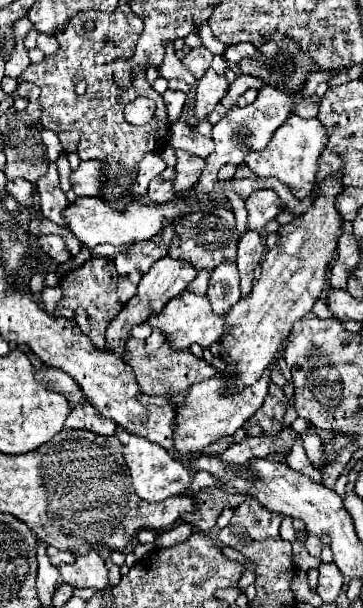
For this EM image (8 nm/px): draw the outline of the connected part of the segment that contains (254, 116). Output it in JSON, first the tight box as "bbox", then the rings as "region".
{"bbox":[184,71,340,197],"region":[[[314,71],[308,75],[308,81],[306,81],[306,87],[302,89],[302,93],[298,93],[296,97],[292,97],[290,93],[286,91],[280,91],[280,89],[274,89],[274,87],[262,87],[256,101],[246,105],[246,107],[238,107],[234,105],[228,115],[216,123],[212,127],[212,139],[216,143],[216,151],[208,157],[208,165],[204,167],[198,183],[194,185],[194,189],[190,191],[184,191],[184,197],[206,197],[210,195],[210,191],[214,189],[214,183],[216,183],[216,175],[218,175],[218,169],[226,163],[236,163],[236,165],[242,165],[244,163],[244,155],[248,155],[248,151],[262,151],[268,141],[272,139],[274,131],[286,121],[286,117],[292,113],[292,105],[300,103],[302,99],[314,95],[316,91],[316,85],[322,83],[322,81],[328,81],[332,75],[336,75],[340,71]]]}

